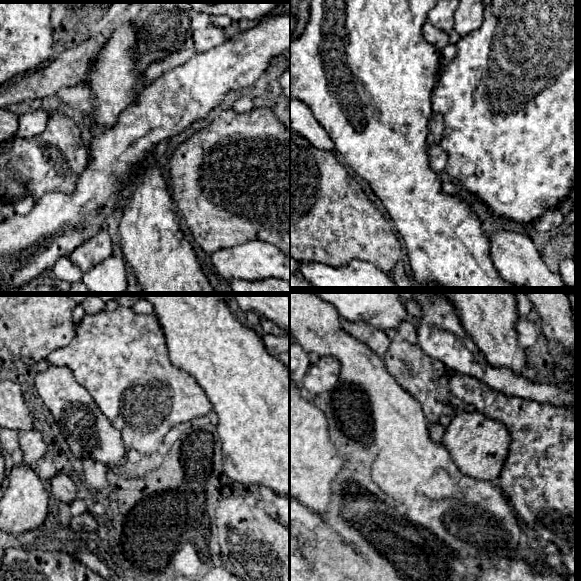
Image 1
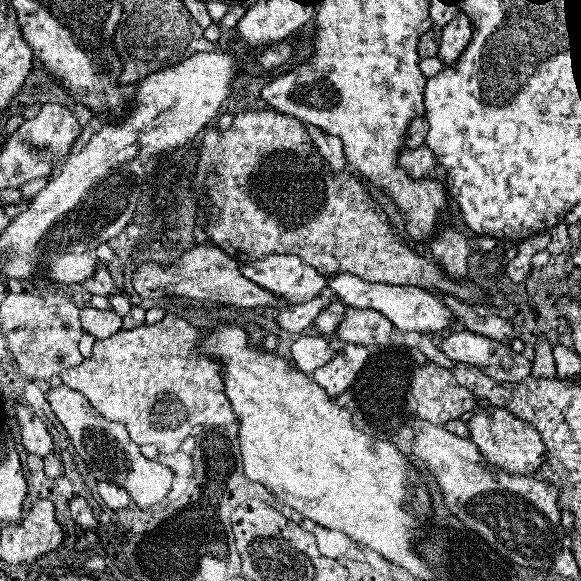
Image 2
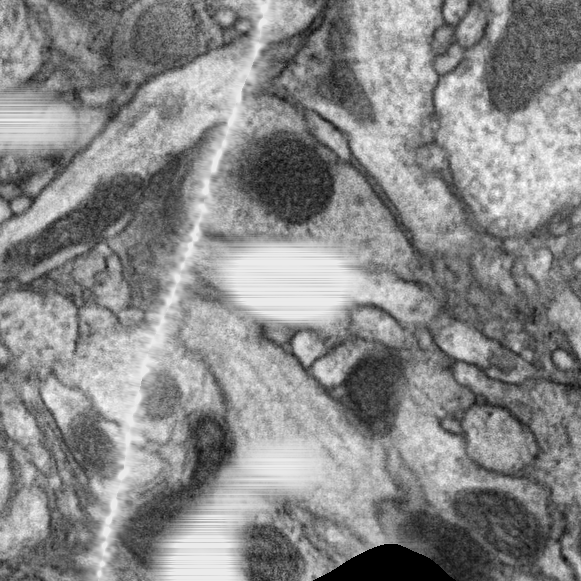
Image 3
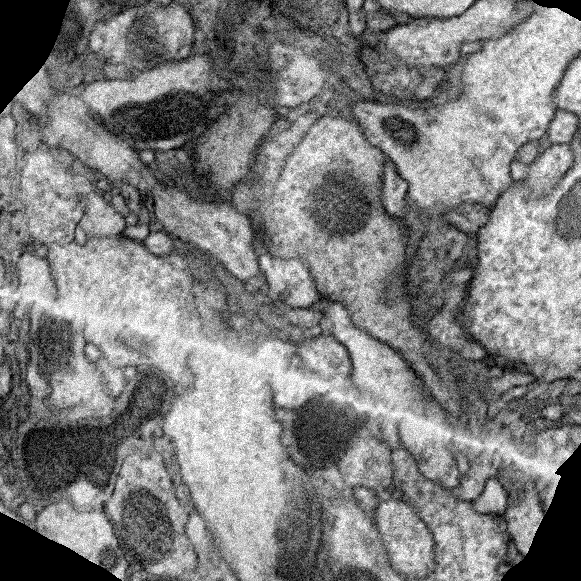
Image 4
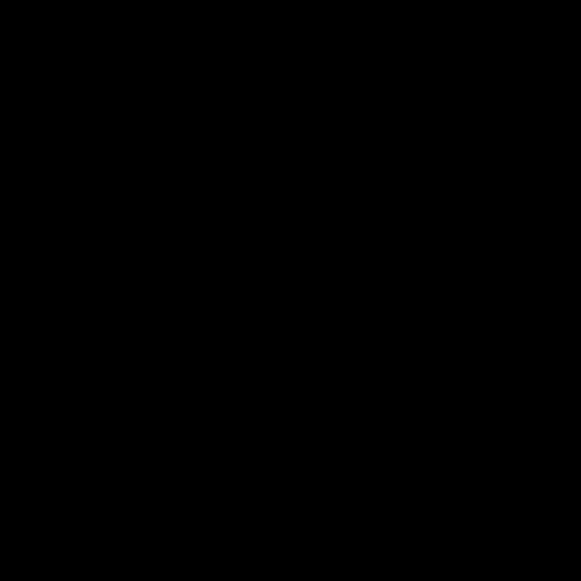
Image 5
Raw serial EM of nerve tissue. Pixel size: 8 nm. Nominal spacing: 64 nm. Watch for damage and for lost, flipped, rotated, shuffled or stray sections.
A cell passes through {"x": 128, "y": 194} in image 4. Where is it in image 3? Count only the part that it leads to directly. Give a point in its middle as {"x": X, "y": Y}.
{"x": 89, "y": 276}

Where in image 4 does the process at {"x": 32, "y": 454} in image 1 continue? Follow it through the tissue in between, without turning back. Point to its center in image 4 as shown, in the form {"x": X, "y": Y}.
{"x": 0, "y": 326}

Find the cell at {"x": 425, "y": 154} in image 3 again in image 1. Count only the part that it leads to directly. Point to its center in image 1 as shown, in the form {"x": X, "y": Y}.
{"x": 438, "y": 156}

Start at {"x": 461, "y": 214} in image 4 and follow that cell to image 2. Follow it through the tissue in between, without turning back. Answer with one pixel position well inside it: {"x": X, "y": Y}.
{"x": 416, "y": 133}

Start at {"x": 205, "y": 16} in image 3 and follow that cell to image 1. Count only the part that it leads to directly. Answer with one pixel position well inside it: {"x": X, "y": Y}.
{"x": 212, "y": 36}

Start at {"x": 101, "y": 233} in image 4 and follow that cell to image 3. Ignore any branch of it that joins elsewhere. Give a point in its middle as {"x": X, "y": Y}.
{"x": 99, "y": 319}

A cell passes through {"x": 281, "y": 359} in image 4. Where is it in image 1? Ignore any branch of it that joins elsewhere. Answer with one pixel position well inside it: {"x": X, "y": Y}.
{"x": 296, "y": 360}

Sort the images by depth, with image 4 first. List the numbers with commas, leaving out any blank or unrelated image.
4, 2, 3, 1

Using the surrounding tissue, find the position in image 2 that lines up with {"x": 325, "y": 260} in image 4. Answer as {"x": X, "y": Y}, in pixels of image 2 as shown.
{"x": 309, "y": 245}

